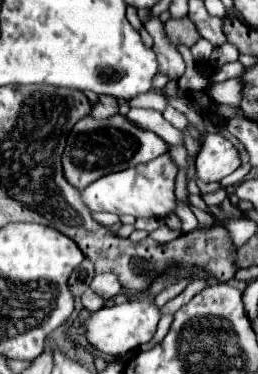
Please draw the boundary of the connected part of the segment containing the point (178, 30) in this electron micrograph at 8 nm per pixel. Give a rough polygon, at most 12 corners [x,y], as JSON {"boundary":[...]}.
{"boundary":[[189,18],[165,22],[173,44],[193,46],[199,32]]}

